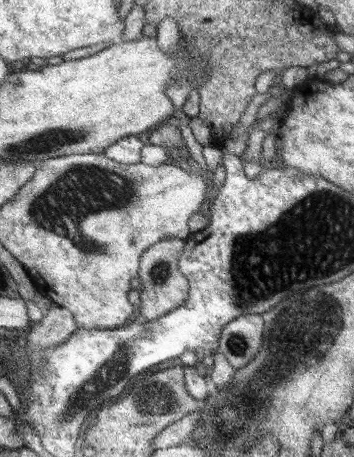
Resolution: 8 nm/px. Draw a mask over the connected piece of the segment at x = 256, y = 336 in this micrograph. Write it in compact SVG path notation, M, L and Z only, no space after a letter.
M250 314L232 320L223 328L219 351L228 359L229 366L240 368L254 356L260 348L262 330L262 318Z

